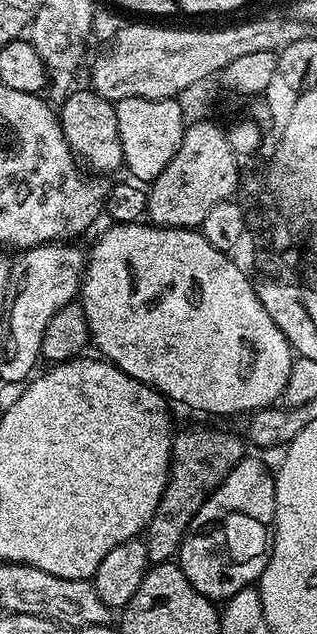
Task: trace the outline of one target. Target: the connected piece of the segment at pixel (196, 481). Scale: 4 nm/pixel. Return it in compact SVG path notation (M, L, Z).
M193 429L190 433L178 432L174 436L173 450L169 452L169 478L159 499L159 507L155 507L155 515L151 515L143 530L150 562L171 561L176 558L185 532L199 507L203 507L205 500L225 482L225 476L242 461L243 441L238 434L237 437L225 429Z

